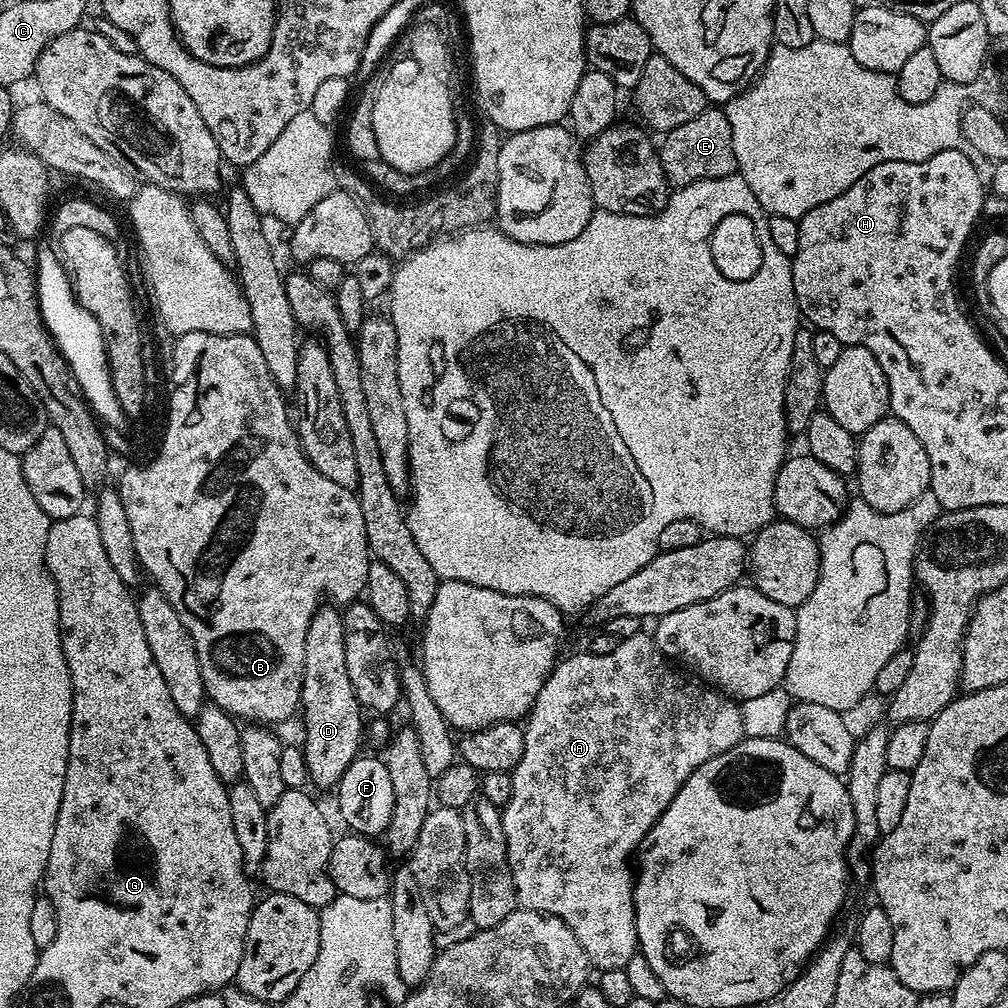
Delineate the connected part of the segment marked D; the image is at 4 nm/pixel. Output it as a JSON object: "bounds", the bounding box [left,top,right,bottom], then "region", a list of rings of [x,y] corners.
{"bounds":[299,606,366,789],"region":[[[321,606],[310,618],[310,630],[306,630],[306,658],[302,670],[302,690],[299,711],[304,712],[304,741],[308,779],[320,788],[335,789],[346,766],[361,755],[360,739],[366,736],[366,720],[360,717],[362,707],[350,686],[350,674],[346,674],[346,630],[344,613],[336,606]]]}

